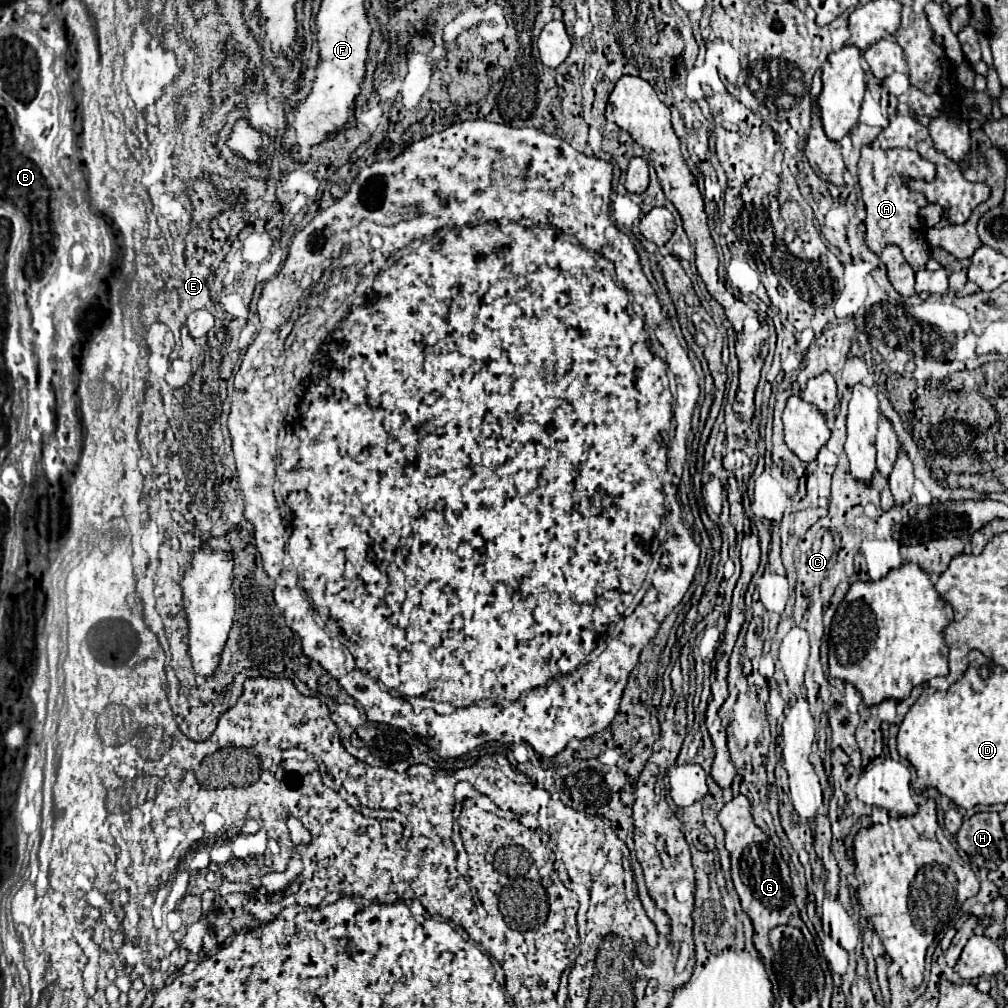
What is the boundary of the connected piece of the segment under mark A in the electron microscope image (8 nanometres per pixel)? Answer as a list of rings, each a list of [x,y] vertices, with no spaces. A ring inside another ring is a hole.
[[[876,142],[862,148],[858,162],[858,178],[862,188],[862,200],[866,204],[866,244],[872,252],[880,254],[888,244],[896,244],[914,272],[924,270],[930,258],[930,244],[926,240],[926,226],[920,222],[920,208],[930,202],[924,200],[922,192],[908,186],[908,176],[912,180],[936,180],[936,166],[924,160],[916,150],[910,148],[890,148],[882,150]]]

